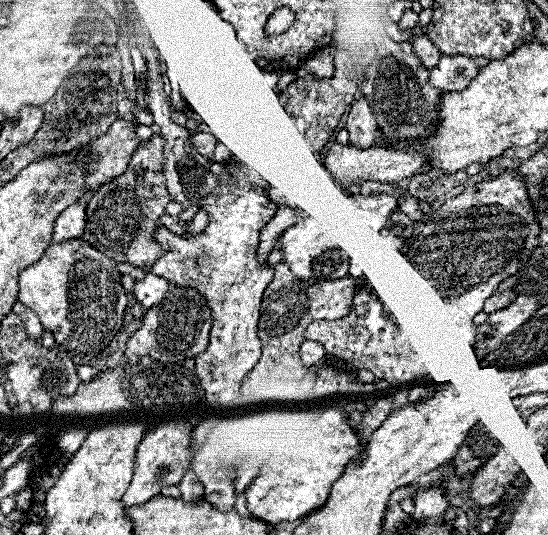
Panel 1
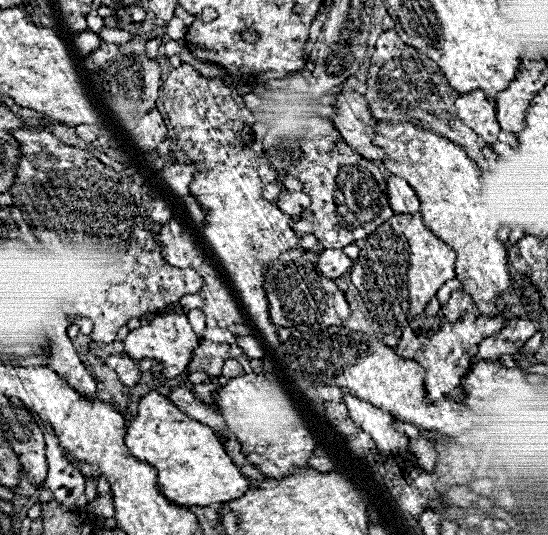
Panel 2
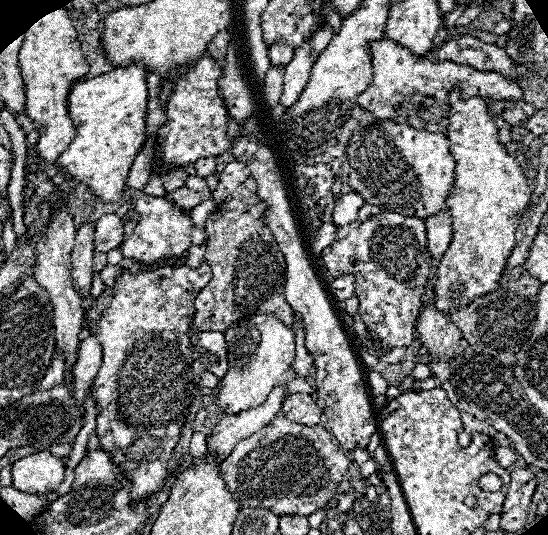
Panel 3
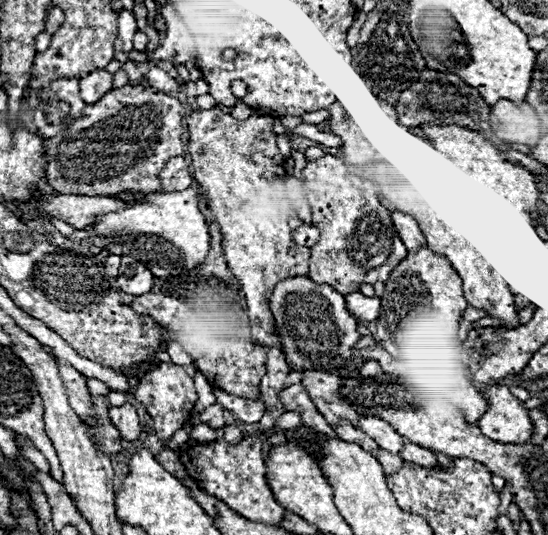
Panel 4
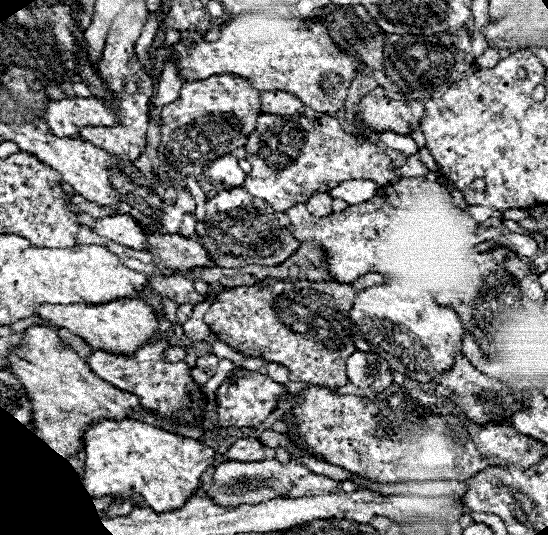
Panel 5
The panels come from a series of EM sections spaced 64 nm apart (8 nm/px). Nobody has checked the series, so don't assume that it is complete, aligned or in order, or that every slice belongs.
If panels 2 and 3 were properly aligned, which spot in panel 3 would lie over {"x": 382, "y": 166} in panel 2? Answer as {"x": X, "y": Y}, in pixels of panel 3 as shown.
{"x": 439, "y": 264}

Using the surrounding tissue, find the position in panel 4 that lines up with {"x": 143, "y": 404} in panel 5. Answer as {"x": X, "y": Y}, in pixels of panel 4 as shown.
{"x": 207, "y": 495}

